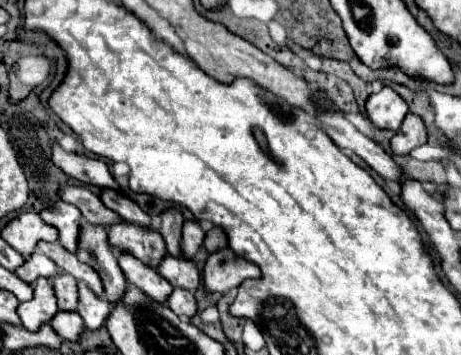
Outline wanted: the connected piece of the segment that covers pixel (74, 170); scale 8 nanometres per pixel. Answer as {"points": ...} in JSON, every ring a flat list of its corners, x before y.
{"points":[[59,144,53,146,53,162,65,170,71,178,77,178,79,182,85,182,89,186,97,186,97,188,111,188,119,194,123,194,123,190,119,188,119,184,113,180,107,164,103,160,95,160,95,158,87,158,83,154,73,154,73,152,65,152]]}

